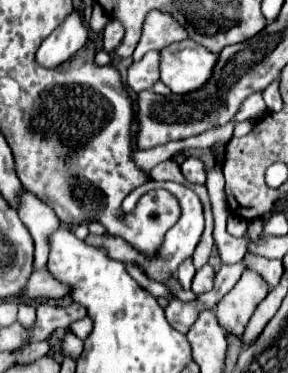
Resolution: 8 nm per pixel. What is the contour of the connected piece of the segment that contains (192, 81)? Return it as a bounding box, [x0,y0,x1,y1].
[160,39,214,95]

